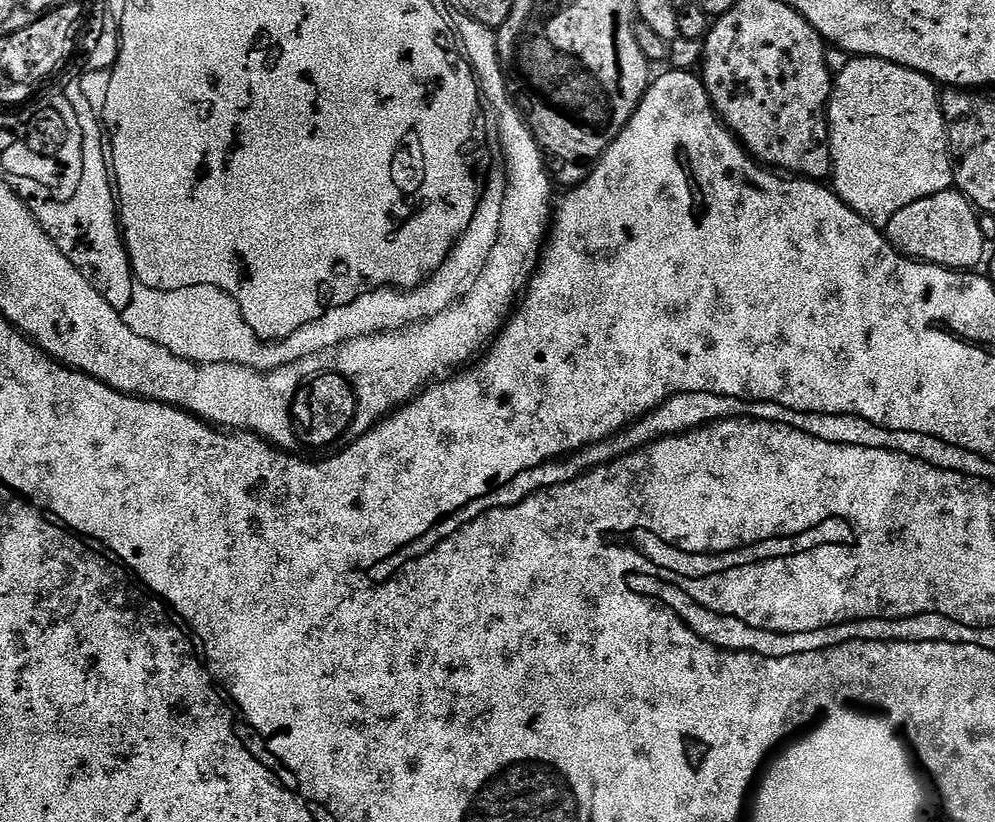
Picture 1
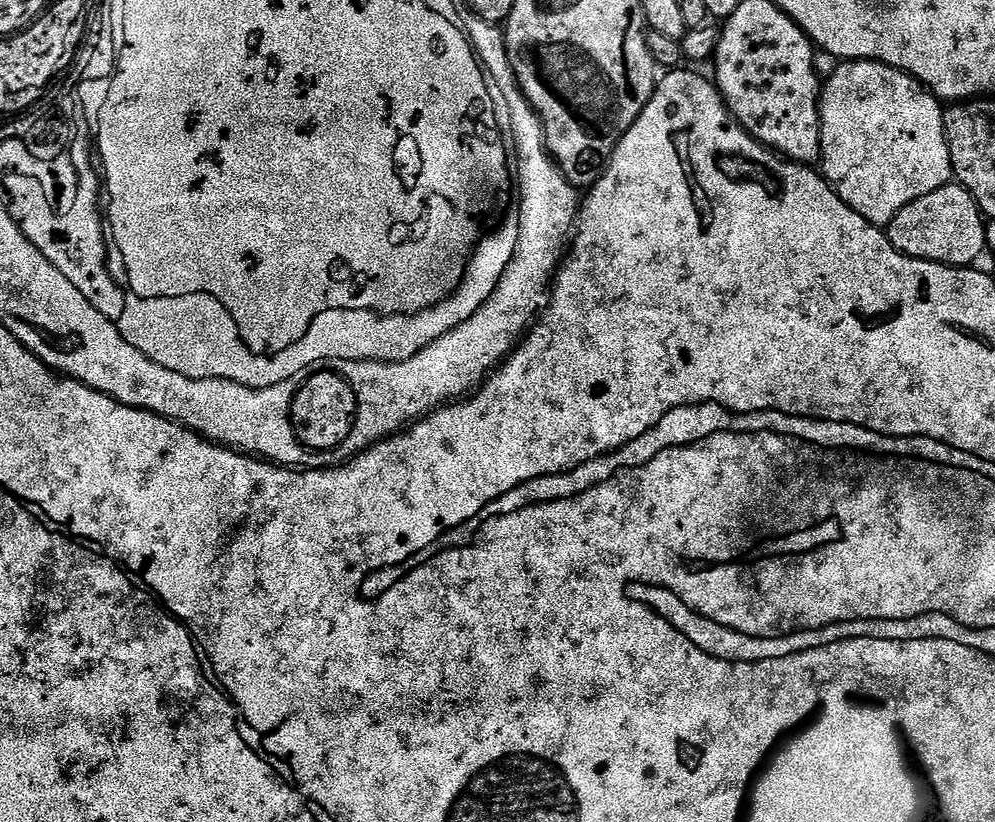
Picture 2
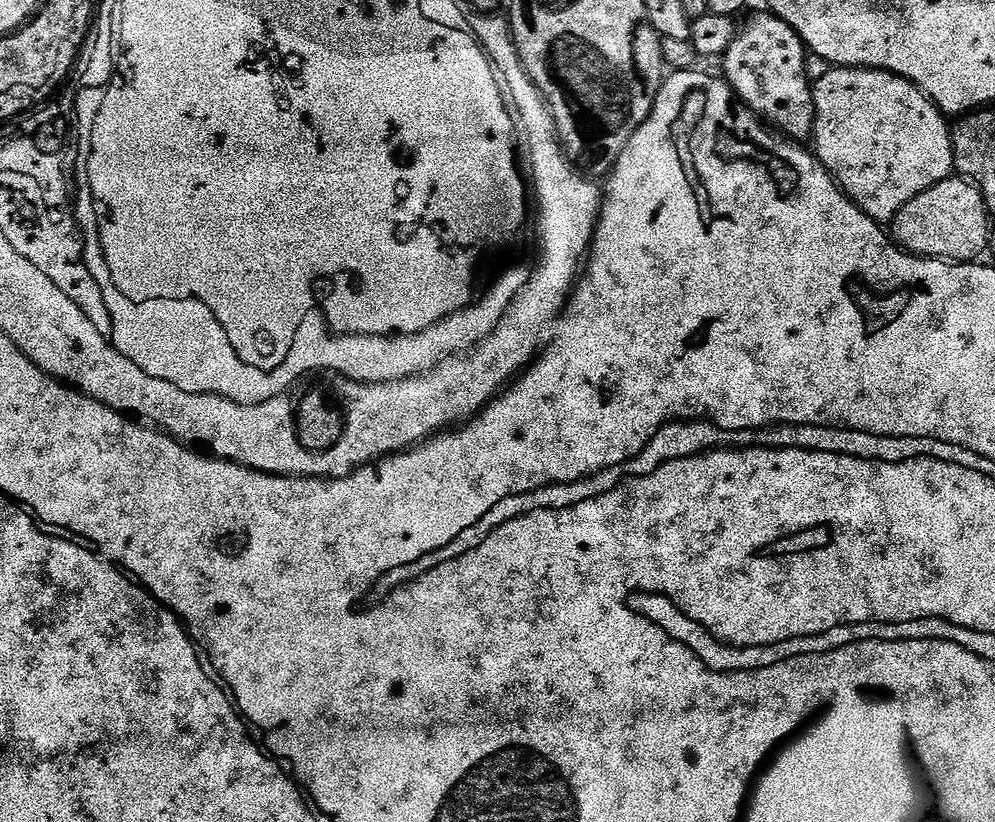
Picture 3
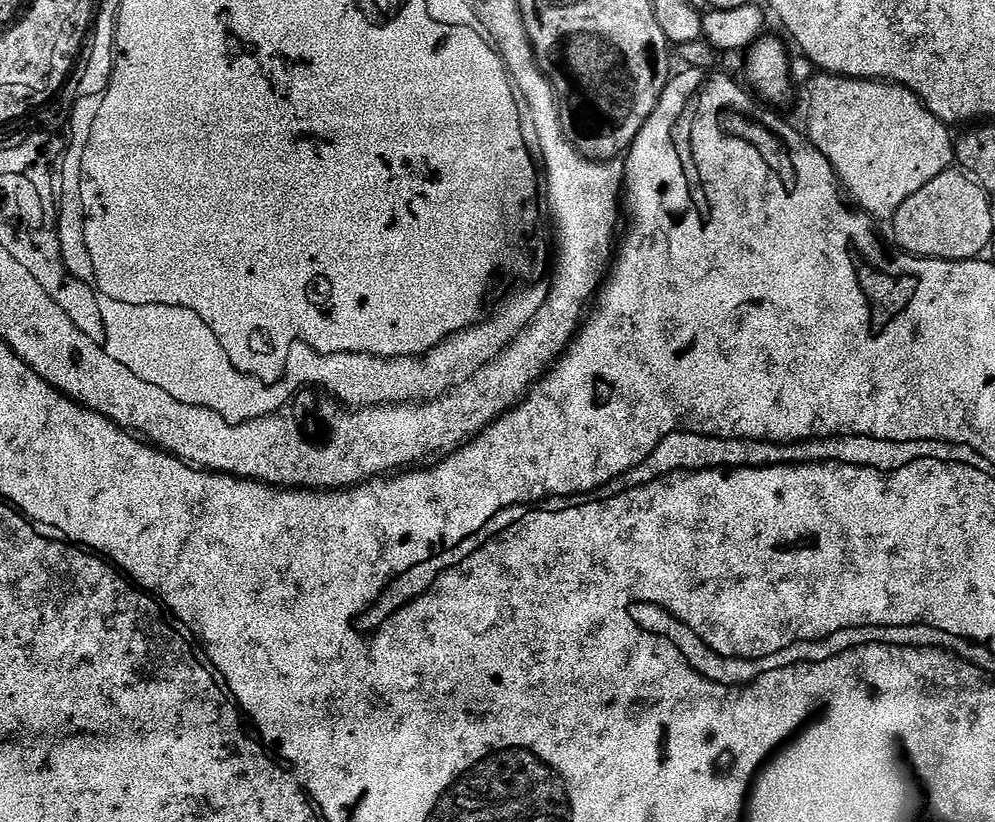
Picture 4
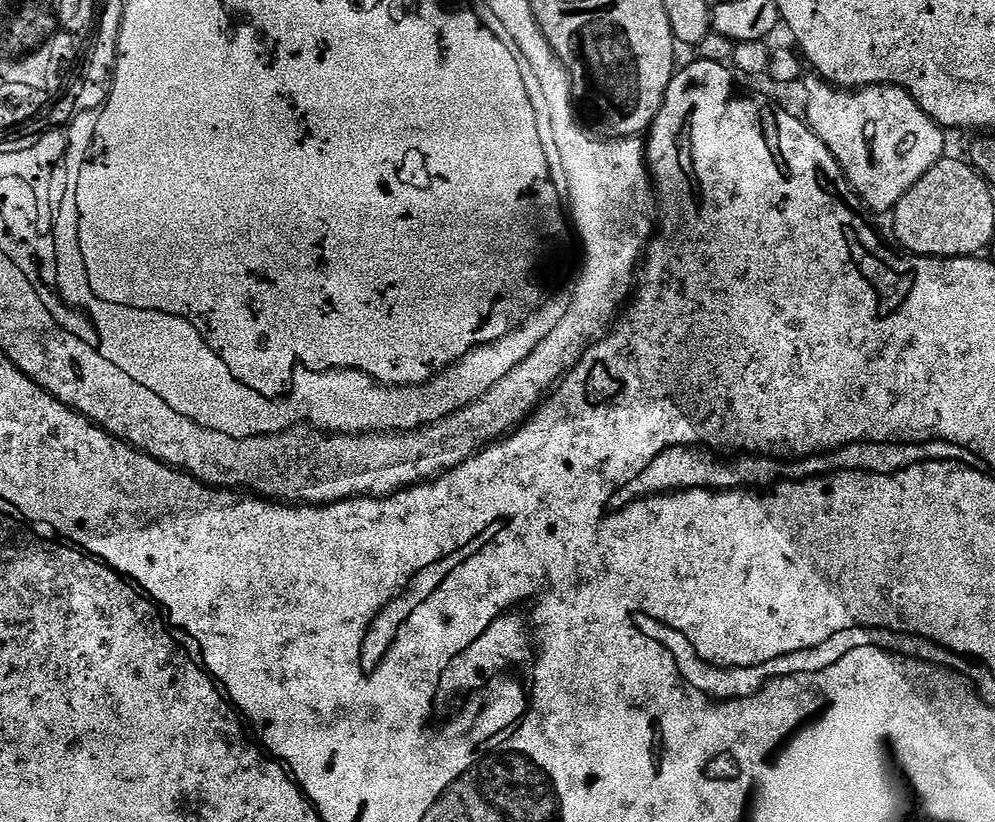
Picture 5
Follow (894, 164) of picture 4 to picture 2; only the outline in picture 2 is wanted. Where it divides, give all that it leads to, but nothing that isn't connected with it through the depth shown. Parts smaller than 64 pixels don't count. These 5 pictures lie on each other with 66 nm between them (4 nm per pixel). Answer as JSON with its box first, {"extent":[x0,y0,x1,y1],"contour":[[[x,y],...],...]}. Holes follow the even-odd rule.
{"extent":[819,60,953,229],"contour":[[[845,60],[835,65],[832,77],[823,81],[820,90],[820,159],[819,167],[822,169],[822,175],[828,181],[831,188],[838,194],[850,210],[862,214],[866,222],[870,222],[875,228],[887,229],[888,223],[891,222],[910,202],[922,198],[926,194],[934,194],[942,186],[953,183],[952,163],[950,162],[950,146],[946,142],[944,133],[944,108],[941,101],[937,100],[923,84],[919,84],[910,74],[906,74],[897,68],[891,68],[881,64],[879,60]]]}

